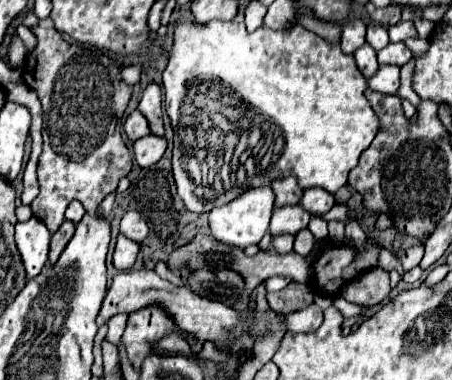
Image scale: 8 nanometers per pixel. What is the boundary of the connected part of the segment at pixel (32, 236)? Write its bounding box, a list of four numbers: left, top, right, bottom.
[16,217,50,277]

